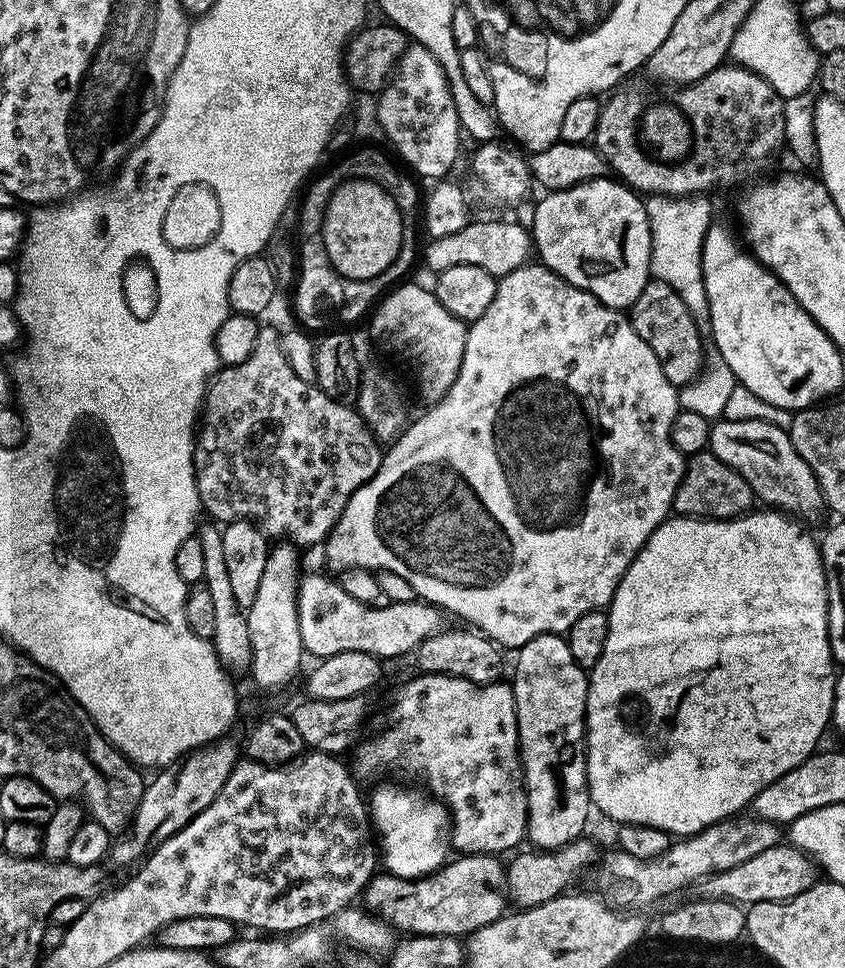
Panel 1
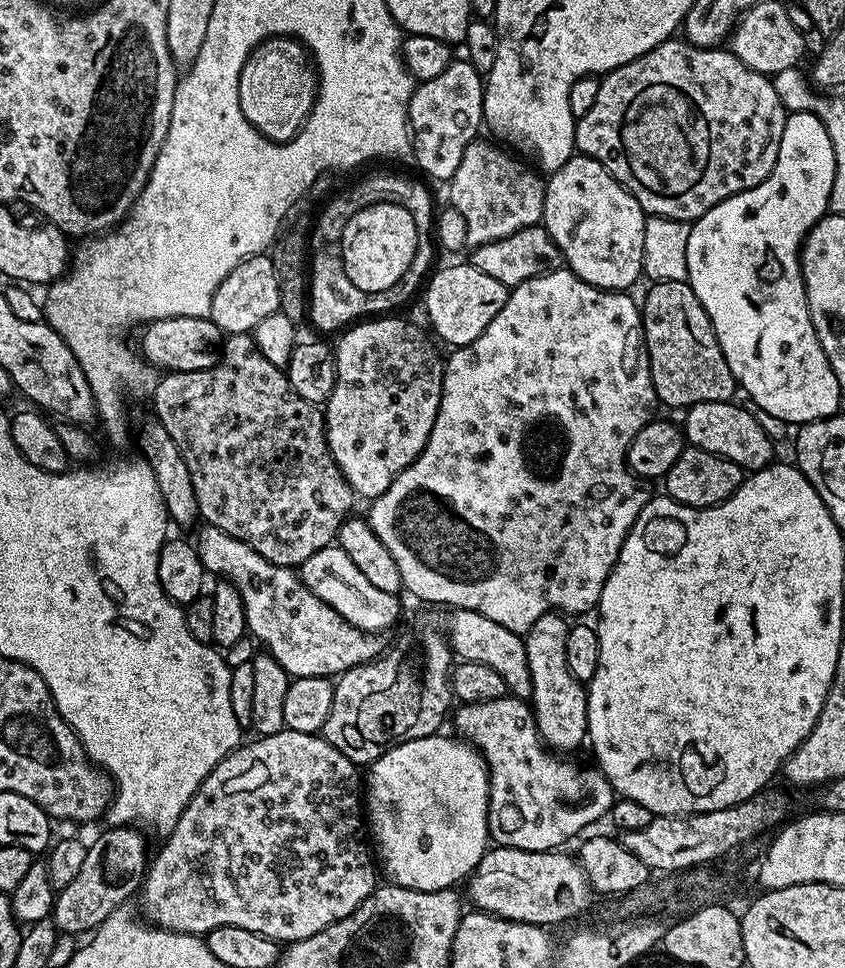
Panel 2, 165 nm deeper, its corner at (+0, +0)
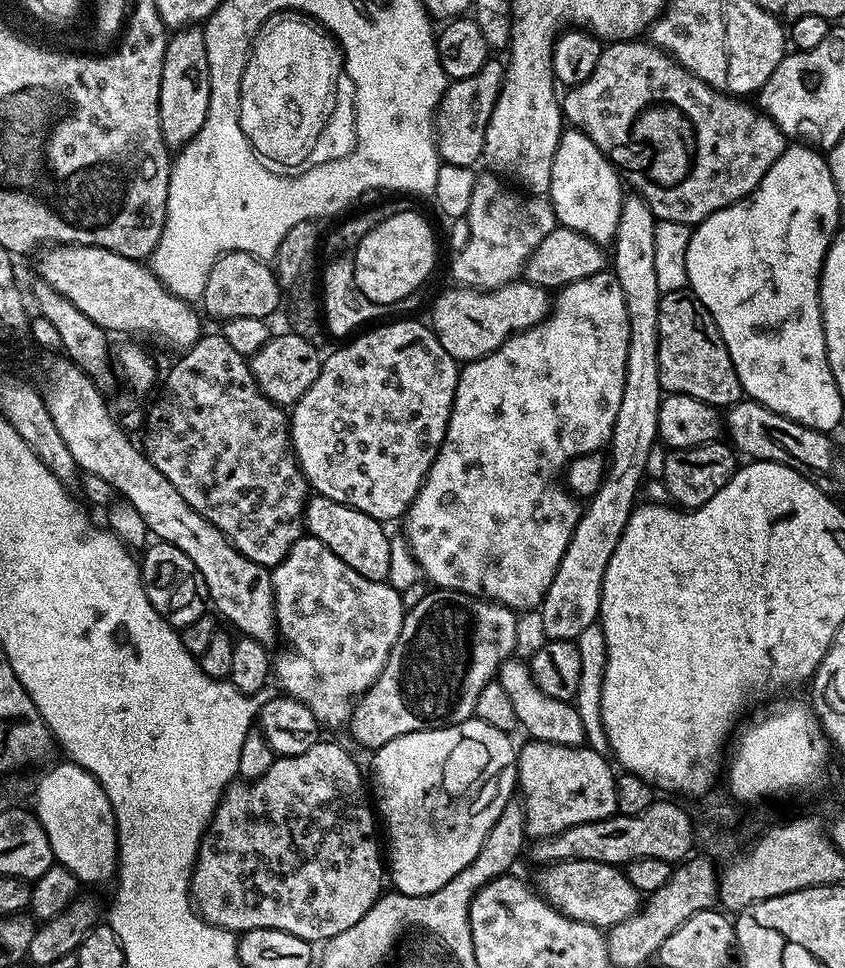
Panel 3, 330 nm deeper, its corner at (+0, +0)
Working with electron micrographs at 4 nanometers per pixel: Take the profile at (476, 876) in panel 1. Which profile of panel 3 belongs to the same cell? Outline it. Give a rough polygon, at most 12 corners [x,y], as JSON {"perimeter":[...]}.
{"perimeter":[[567,860],[534,884],[595,928],[636,915],[641,892],[617,865]]}

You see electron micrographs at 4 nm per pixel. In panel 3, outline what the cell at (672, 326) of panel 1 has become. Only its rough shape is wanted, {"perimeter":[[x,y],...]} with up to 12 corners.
{"perimeter":[[666,292],[658,310],[665,393],[724,410],[740,379],[706,306]]}

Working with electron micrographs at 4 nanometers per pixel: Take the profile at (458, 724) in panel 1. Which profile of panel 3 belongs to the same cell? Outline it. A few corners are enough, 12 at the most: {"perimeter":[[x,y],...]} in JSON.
{"perimeter":[[529,739],[529,837],[617,815],[605,753]]}

